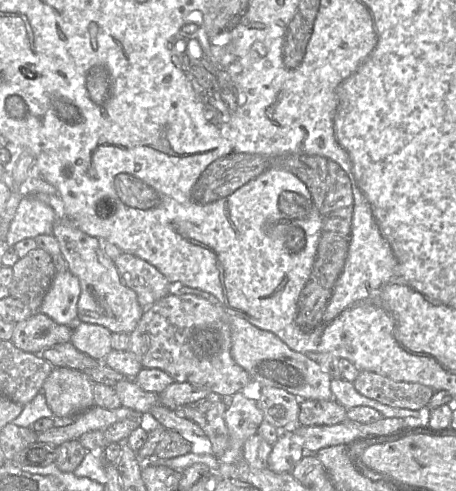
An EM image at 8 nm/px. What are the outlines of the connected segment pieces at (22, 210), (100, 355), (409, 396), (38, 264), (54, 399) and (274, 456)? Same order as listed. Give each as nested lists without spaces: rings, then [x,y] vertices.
[[[26,195],[21,199],[10,223],[5,243],[10,247],[26,238],[52,235],[57,220],[57,214],[52,207],[34,196]]]
[[[76,322],[71,343],[81,352],[97,361],[103,361],[112,351],[111,331],[97,324]]]
[[[361,371],[353,386],[361,395],[383,405],[424,412],[434,393],[422,384],[396,382],[369,371]]]
[[[36,247],[11,267],[13,278],[7,288],[9,295],[27,305],[34,313],[47,294],[56,269],[51,255]]]
[[[54,367],[43,384],[42,393],[55,416],[75,417],[95,406],[93,386],[84,372]]]
[[[293,429],[281,430],[272,446],[268,468],[275,473],[291,473],[306,452],[294,441]]]

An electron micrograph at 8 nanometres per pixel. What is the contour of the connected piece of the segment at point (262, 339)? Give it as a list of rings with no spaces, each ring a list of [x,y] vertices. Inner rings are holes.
[[[230,316],[231,355],[234,361],[262,386],[280,388],[299,400],[333,400],[332,378],[307,355],[293,351],[272,332],[262,330],[249,321]]]

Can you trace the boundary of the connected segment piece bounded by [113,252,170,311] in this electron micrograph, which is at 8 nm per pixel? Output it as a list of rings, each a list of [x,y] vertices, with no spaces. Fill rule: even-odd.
[[[122,252],[113,262],[124,284],[136,293],[144,311],[170,293],[168,279],[144,259]]]

